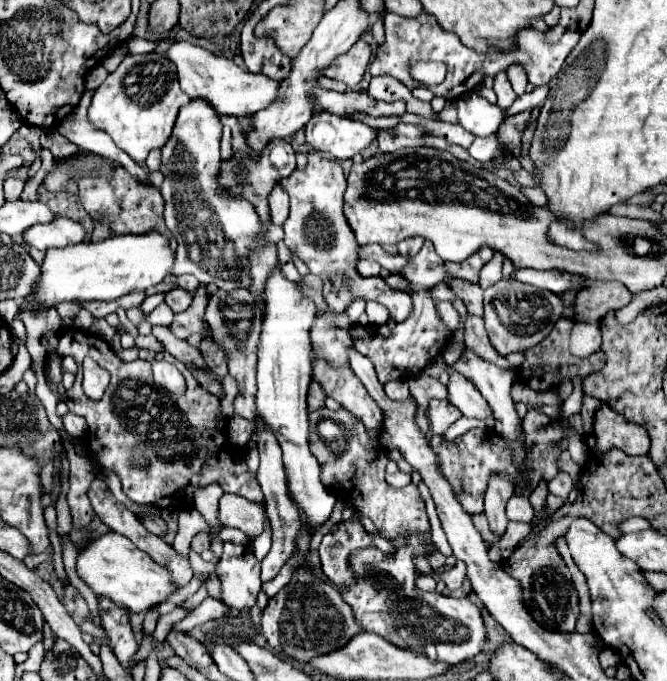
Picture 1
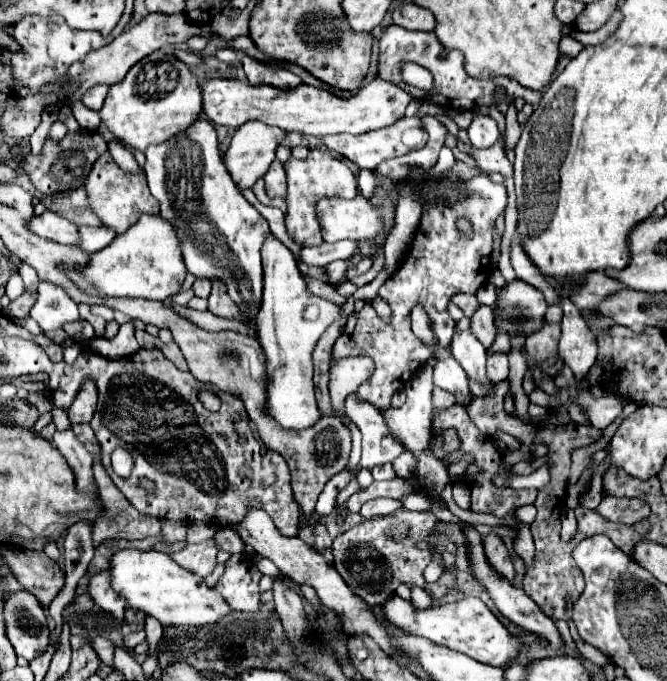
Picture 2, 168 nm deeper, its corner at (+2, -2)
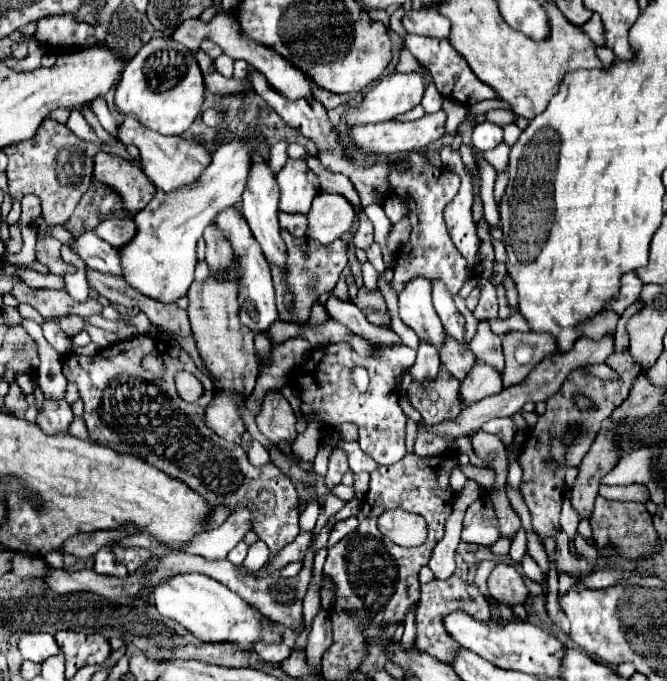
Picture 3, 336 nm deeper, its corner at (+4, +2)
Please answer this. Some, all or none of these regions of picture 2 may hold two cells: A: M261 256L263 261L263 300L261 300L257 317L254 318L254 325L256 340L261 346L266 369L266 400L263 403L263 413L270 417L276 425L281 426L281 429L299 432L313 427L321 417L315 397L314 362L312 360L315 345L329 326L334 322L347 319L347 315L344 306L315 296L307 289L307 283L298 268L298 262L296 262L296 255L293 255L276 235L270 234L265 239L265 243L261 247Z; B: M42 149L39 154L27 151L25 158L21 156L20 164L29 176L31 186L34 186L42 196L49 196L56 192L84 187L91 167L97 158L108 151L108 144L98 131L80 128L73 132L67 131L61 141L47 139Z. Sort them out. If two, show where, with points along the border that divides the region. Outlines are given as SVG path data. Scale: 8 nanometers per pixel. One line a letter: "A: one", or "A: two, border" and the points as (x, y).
A: one
B: one

